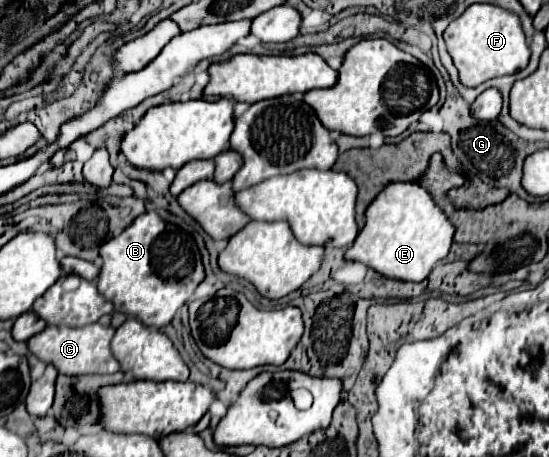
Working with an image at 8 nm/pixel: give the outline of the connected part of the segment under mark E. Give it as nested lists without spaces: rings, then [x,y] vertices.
[[[418,182],[388,184],[366,210],[366,224],[346,250],[346,260],[358,260],[386,278],[422,282],[452,244],[454,226]]]

